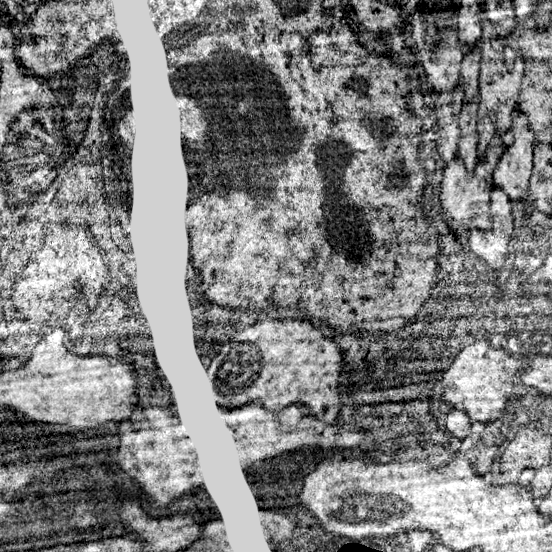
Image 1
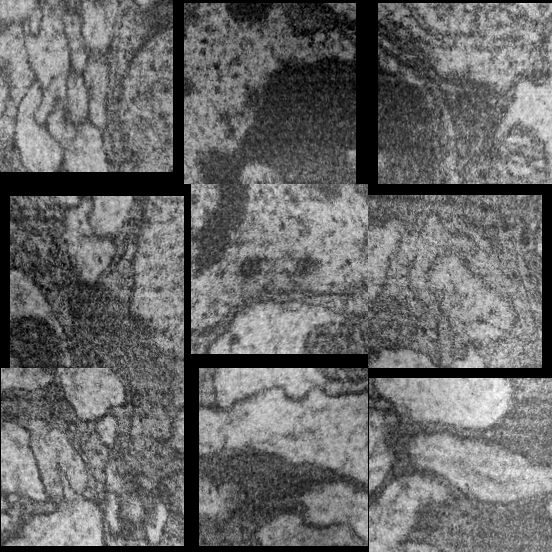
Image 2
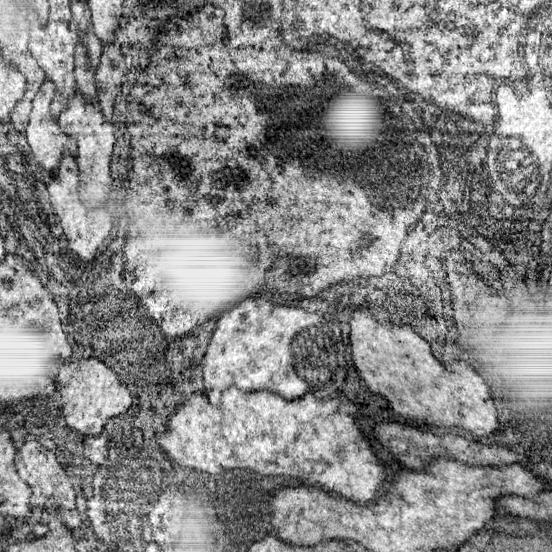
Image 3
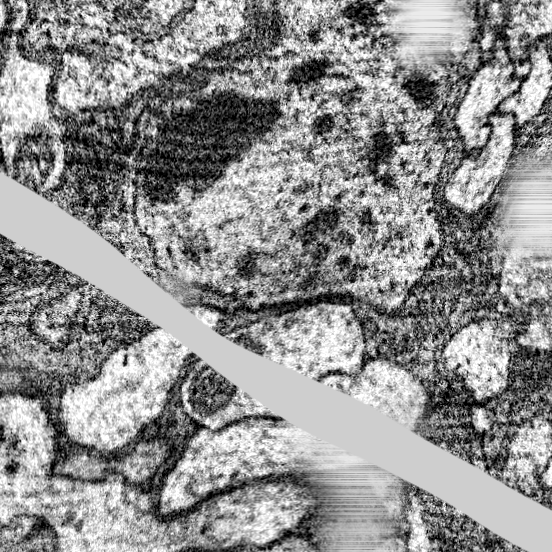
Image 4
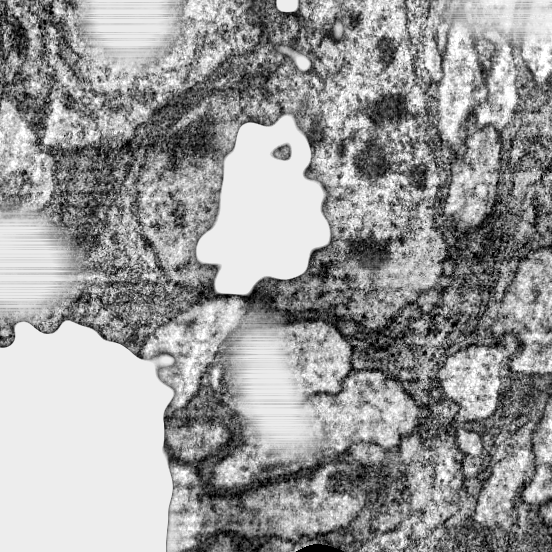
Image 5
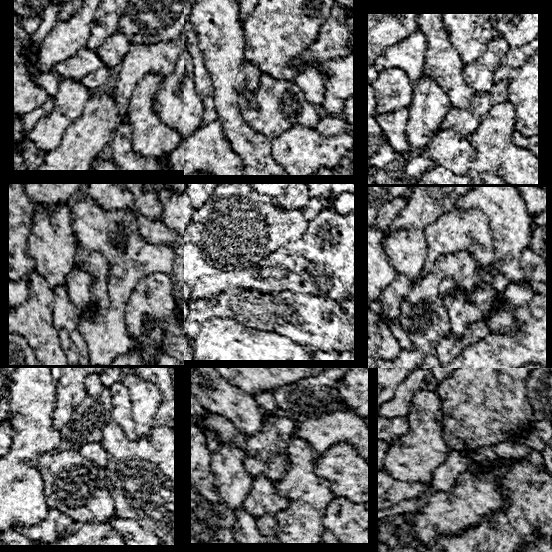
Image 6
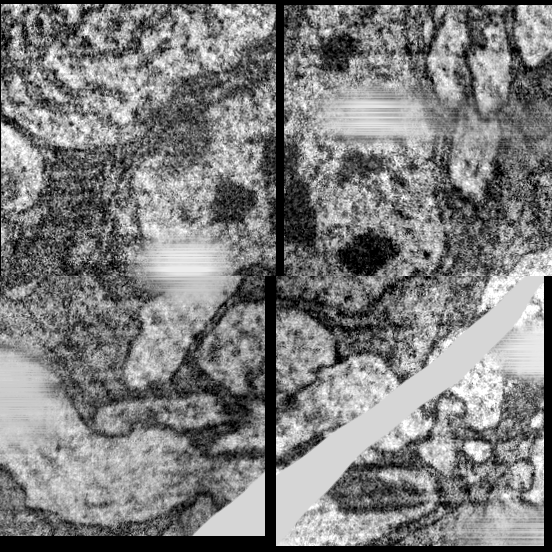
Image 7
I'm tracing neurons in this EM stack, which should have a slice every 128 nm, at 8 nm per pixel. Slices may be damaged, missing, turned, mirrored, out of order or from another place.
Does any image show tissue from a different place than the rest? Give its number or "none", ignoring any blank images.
6

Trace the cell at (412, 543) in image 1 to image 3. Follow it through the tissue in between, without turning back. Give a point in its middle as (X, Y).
(166, 516)

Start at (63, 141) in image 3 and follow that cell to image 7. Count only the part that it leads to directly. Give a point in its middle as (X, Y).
(491, 65)

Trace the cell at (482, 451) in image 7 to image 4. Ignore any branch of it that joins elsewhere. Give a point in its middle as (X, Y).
(482, 418)

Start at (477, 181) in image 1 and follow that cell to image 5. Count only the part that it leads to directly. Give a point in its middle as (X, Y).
(463, 89)

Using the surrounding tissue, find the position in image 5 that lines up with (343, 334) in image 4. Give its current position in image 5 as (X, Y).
(329, 349)

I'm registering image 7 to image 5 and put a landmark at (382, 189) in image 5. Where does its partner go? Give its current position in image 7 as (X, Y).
(377, 181)

